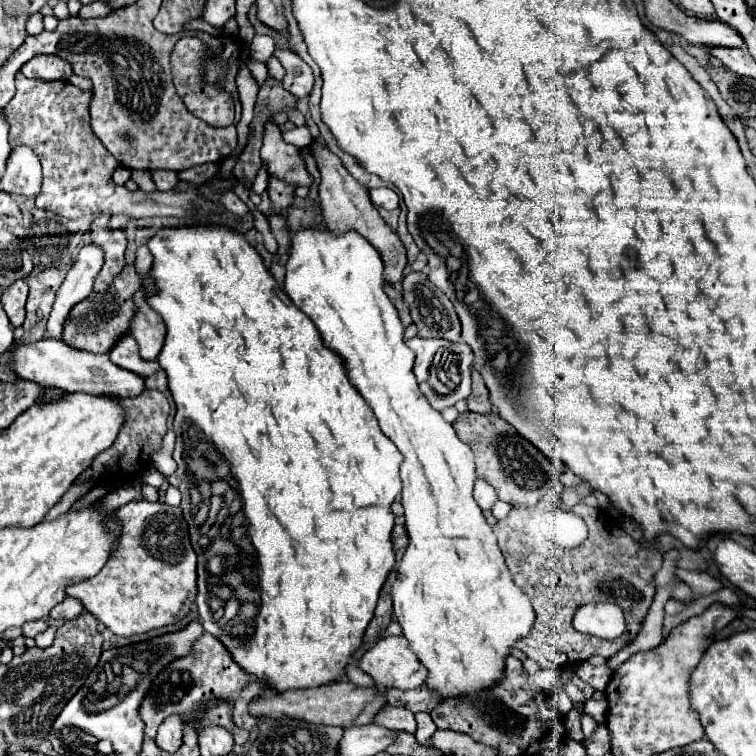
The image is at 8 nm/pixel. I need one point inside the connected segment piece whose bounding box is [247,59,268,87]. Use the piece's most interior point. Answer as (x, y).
(258, 69)

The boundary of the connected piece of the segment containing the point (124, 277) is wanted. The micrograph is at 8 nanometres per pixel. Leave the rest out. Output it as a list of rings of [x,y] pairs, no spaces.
[[[125,266],[123,272],[113,282],[113,288],[105,292],[105,296],[89,296],[87,300],[81,300],[73,306],[73,312],[69,314],[69,320],[65,322],[63,340],[71,346],[77,346],[81,350],[89,352],[109,352],[109,344],[121,336],[121,332],[127,332],[129,320],[135,314],[135,306],[131,302],[131,296],[135,290],[141,288],[141,280],[133,266]]]

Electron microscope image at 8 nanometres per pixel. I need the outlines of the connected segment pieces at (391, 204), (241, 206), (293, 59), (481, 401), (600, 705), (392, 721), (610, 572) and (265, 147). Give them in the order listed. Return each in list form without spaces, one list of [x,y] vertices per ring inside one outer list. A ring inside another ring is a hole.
[[[373,188],[371,202],[375,204],[375,208],[381,208],[381,210],[397,210],[399,208],[399,196],[391,188]]]
[[[225,190],[223,196],[221,196],[221,202],[223,202],[225,208],[227,208],[229,212],[233,212],[235,216],[245,216],[245,214],[249,214],[249,206],[247,206],[233,190]]]
[[[275,50],[275,56],[281,60],[281,64],[287,70],[283,78],[285,90],[289,90],[297,98],[309,96],[315,84],[315,76],[309,64],[303,58],[299,58],[293,50]]]
[[[475,370],[471,376],[473,376],[473,390],[471,390],[469,398],[467,398],[469,410],[481,412],[481,414],[491,412],[491,410],[493,410],[493,404],[491,404],[491,400],[489,400],[489,392],[487,392],[487,386],[483,384],[481,374]]]
[[[590,698],[585,702],[585,712],[589,714],[597,723],[603,723],[607,716],[608,702]]]
[[[385,706],[383,710],[379,710],[375,714],[373,722],[377,726],[385,726],[385,728],[393,728],[393,730],[407,730],[407,732],[415,734],[415,718],[413,718],[413,712],[409,712],[407,708]]]
[[[587,504],[575,506],[575,514],[589,526],[587,540],[575,548],[553,548],[545,538],[533,540],[529,512],[533,512],[533,508],[513,508],[507,518],[493,526],[515,584],[529,596],[535,608],[535,624],[529,636],[521,638],[515,648],[523,650],[527,658],[533,658],[541,668],[551,670],[573,666],[591,654],[603,658],[613,656],[629,644],[641,628],[655,596],[655,574],[661,568],[661,552],[635,542],[607,514]],[[587,602],[615,602],[621,606],[627,622],[621,640],[599,640],[573,628],[573,612]]]
[[[270,120],[264,126],[260,155],[271,176],[293,186],[313,186],[313,176],[309,174],[299,150],[283,140],[278,125]]]

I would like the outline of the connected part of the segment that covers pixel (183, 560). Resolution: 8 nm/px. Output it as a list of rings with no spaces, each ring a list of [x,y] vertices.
[[[133,500],[117,508],[111,518],[121,524],[121,534],[117,536],[115,550],[111,552],[107,564],[93,578],[69,586],[67,594],[75,596],[87,612],[93,612],[93,616],[117,636],[149,632],[153,628],[167,626],[183,618],[189,612],[191,602],[197,594],[197,554],[191,546],[187,522],[181,514],[181,508],[169,506],[165,502],[153,504],[147,500]]]

